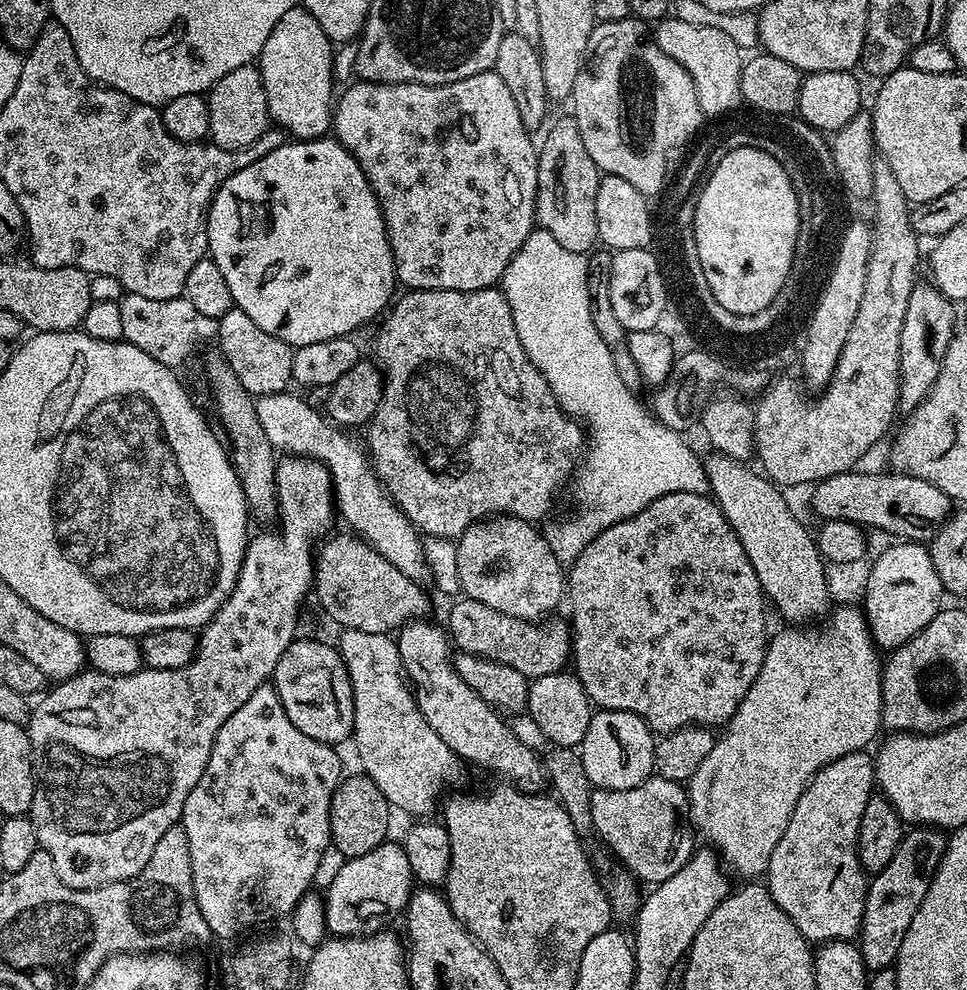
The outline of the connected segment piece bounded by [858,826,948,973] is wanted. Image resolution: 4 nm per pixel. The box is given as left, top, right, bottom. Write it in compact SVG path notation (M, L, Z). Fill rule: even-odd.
M913 827L905 831L890 863L869 879L858 933L858 947L869 973L881 972L883 968L895 965L902 938L906 938L906 930L910 930L910 922L918 906L922 906L922 898L926 898L926 890L934 878L936 867L942 862L947 844L948 836L941 829Z

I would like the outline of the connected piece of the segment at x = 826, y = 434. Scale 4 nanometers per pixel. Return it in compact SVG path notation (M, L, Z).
M883 158L874 159L874 190L870 197L871 203L876 203L876 218L870 222L872 229L872 253L870 254L870 262L868 263L868 273L866 274L866 290L862 290L862 306L858 306L858 318L854 318L854 326L850 326L850 334L846 338L846 346L842 346L842 354L838 358L838 366L834 370L832 380L819 393L820 400L816 400L813 404L807 404L806 401L800 400L801 385L791 380L790 375L784 374L779 378L772 380L768 387L764 389L759 397L760 401L755 401L756 410L756 450L755 455L760 456L759 467L762 469L763 475L771 480L777 486L785 486L784 484L808 484L815 485L821 480L830 478L834 474L842 474L843 472L855 469L856 464L884 435L889 435L888 427L892 424L892 419L898 416L898 405L900 402L900 335L902 334L902 318L906 318L906 306L910 302L910 290L918 282L916 276L916 267L922 264L922 252L920 256L920 248L918 237L914 229L912 229L912 214L906 194L902 194L902 186L898 183L894 170L890 170L890 162Z

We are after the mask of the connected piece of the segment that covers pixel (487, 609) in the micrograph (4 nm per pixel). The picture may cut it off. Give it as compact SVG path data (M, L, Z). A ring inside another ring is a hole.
M460 598L460 601L453 606L448 612L448 624L446 623L446 631L453 645L457 644L460 652L469 652L475 656L485 656L487 660L492 660L496 664L505 664L506 666L514 666L514 670L518 670L523 676L535 678L537 676L545 676L546 674L554 674L561 671L565 667L564 664L569 663L572 656L572 633L570 624L567 619L552 620L556 618L548 618L543 622L536 623L531 620L523 620L517 616L510 614L502 614L498 610L494 610L490 606L482 606L482 602L474 602L467 598Z

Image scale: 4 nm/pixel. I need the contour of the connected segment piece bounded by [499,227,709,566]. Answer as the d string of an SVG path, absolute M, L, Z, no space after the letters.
M537 227L526 238L526 242L522 242L518 254L510 258L510 264L506 266L499 282L514 314L514 330L518 330L518 338L530 362L534 362L536 369L546 378L561 410L586 429L586 451L570 480L573 498L584 505L573 516L543 529L550 550L564 566L571 565L599 532L626 518L637 516L646 506L650 506L650 502L666 494L709 491L702 456L684 441L685 437L681 433L660 423L645 405L643 408L636 397L637 393L628 388L622 378L618 378L618 370L614 370L614 358L606 342L602 342L598 330L594 330L594 318L590 318L587 269L588 256L585 253L566 250L566 246L546 234L544 228Z

